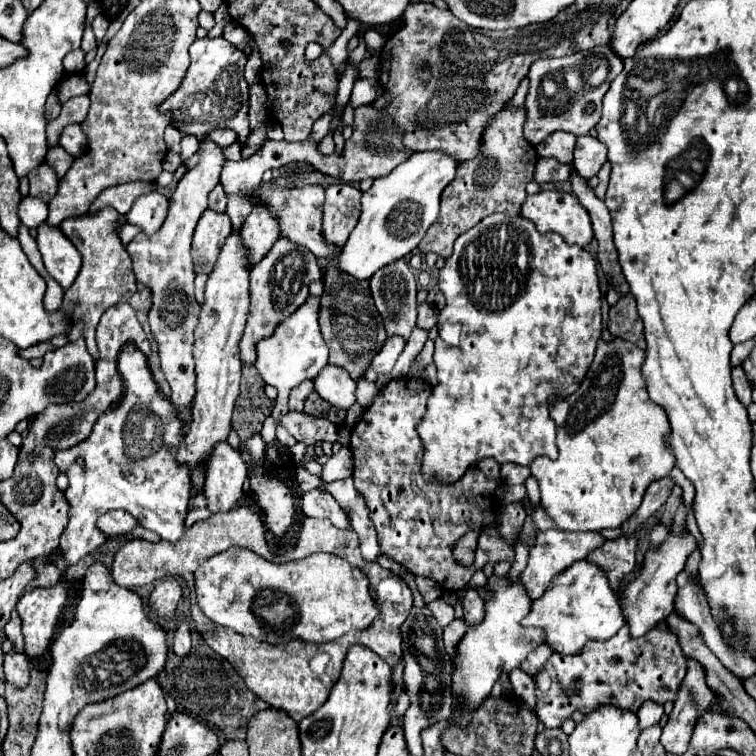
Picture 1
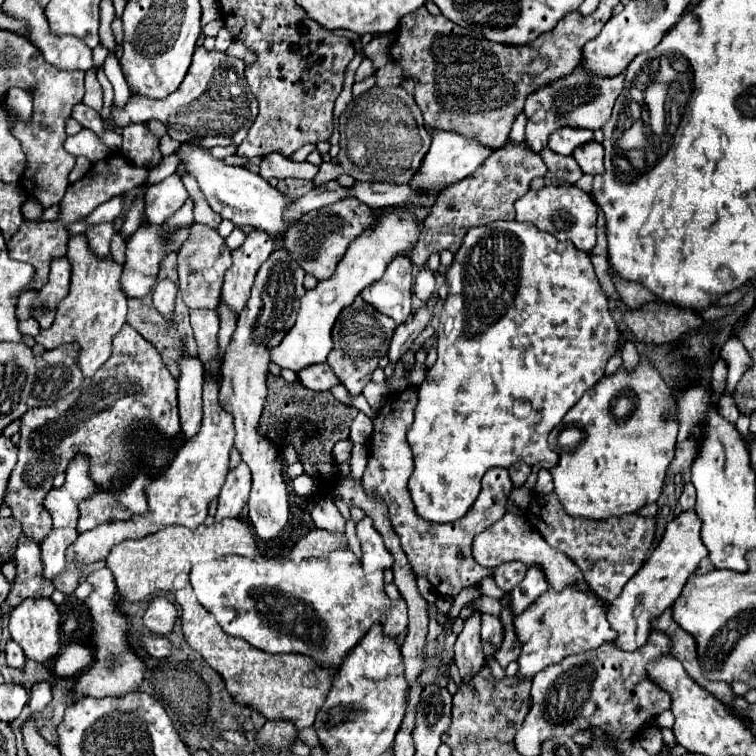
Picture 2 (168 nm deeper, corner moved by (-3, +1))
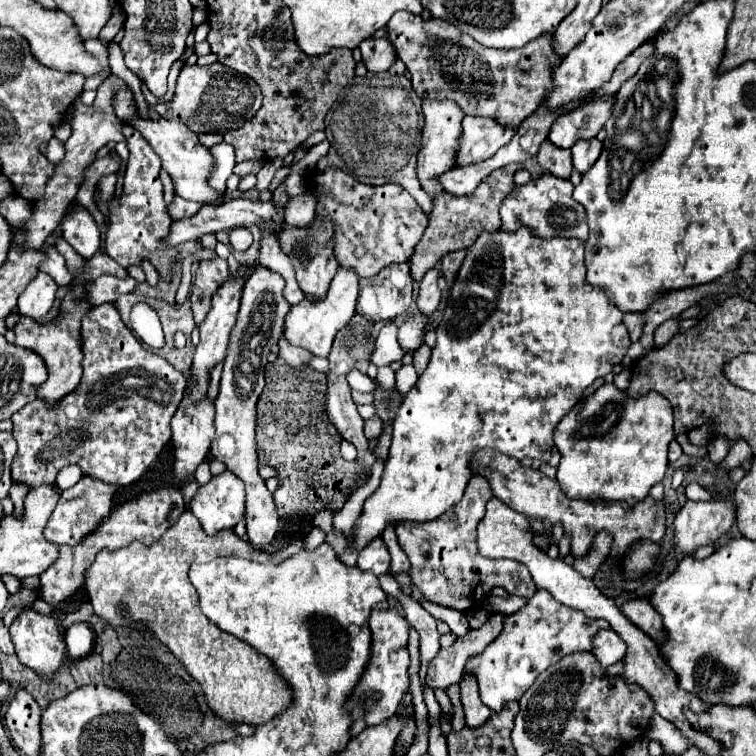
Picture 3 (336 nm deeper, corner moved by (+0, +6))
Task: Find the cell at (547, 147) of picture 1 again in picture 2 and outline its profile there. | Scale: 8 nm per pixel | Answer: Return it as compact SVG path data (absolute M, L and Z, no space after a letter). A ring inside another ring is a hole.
M560 127L552 133L548 147L560 155L572 155L572 151L594 139L594 131L575 127Z

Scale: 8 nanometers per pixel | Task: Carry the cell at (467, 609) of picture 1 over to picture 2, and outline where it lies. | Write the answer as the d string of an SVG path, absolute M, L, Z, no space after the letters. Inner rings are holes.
M474 613L464 621L464 629L454 645L454 663L458 665L464 683L472 683L472 677L484 667L484 653L480 641L480 613Z

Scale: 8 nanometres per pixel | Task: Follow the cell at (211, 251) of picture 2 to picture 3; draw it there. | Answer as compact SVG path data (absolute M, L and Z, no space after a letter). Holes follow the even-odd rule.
M219 256L213 260L199 262L197 274L195 274L195 280L191 286L191 296L189 296L197 324L207 316L207 312L211 308L211 296L223 284L227 274L229 274L229 266Z

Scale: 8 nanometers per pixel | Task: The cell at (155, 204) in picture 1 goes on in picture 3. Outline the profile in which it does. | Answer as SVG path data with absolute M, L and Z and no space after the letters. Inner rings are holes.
M173 196L173 202L167 206L167 212L169 212L169 216L173 220L179 220L179 218L193 216L199 208L201 208L201 204L193 202L193 200L185 200L181 196Z

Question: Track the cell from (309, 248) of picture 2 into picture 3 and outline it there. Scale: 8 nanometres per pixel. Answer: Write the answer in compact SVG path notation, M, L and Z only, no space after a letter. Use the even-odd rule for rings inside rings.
M315 216L307 228L285 224L279 230L281 250L291 258L291 264L295 266L295 272L297 272L297 282L305 292L305 296L309 298L323 298L325 292L329 290L331 278L339 268L339 262L333 256L333 234L335 234L333 220L329 220L329 216Z

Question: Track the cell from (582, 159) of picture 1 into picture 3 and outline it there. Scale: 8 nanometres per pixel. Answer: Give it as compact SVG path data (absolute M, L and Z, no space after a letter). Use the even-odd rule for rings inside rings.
M597 138L575 142L575 146L571 148L573 150L573 166L575 166L575 170L585 174L597 162L597 158L601 154L601 148L603 148L603 144Z

